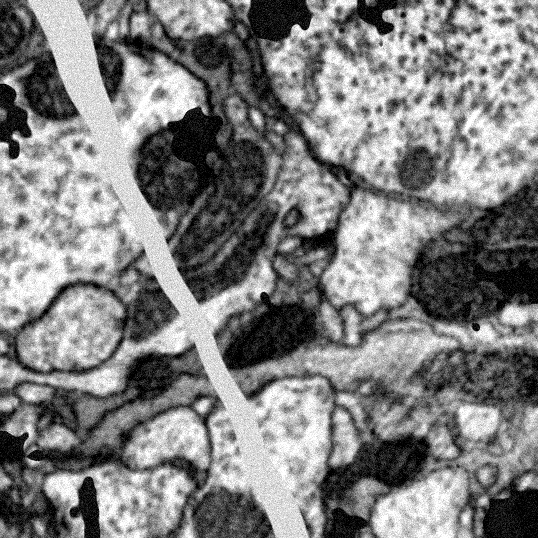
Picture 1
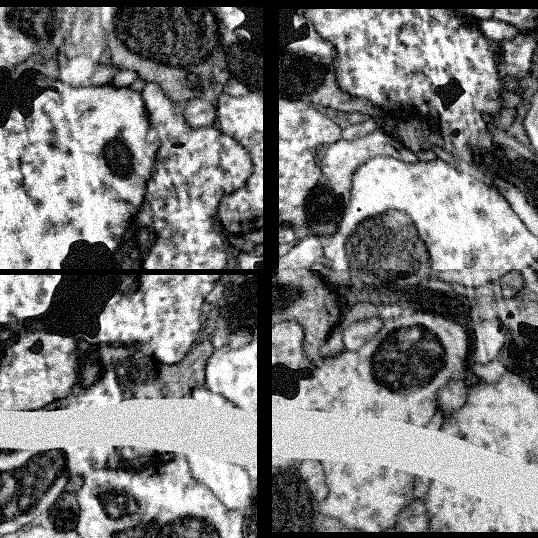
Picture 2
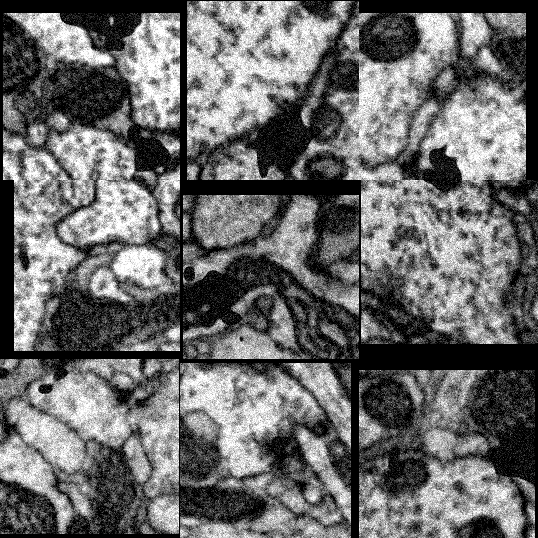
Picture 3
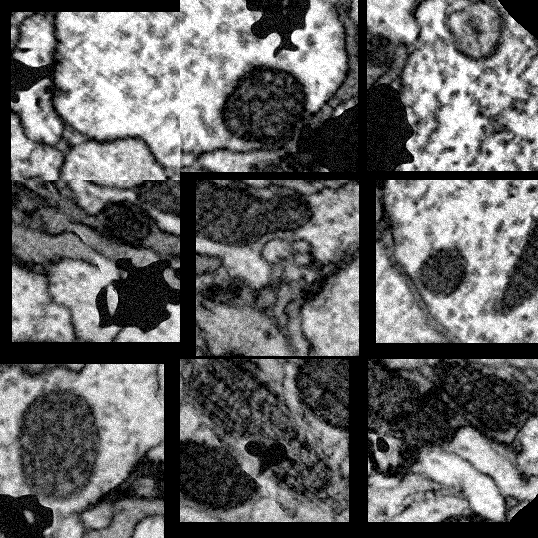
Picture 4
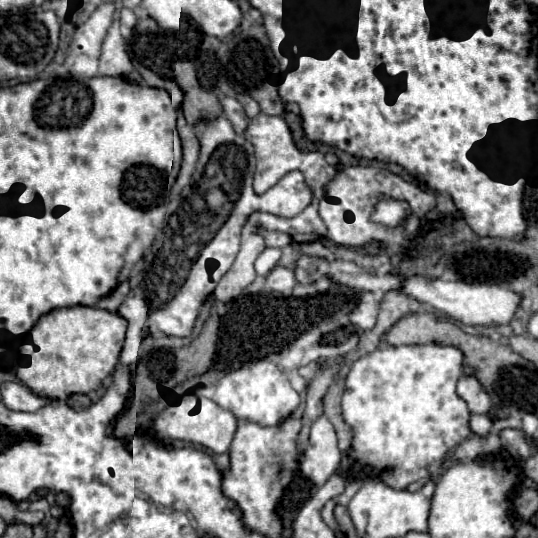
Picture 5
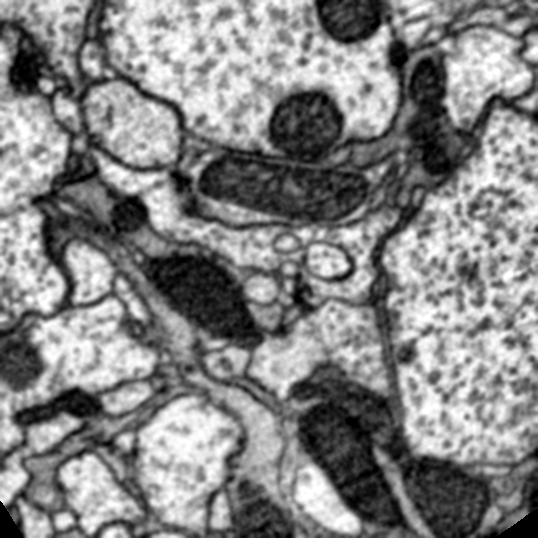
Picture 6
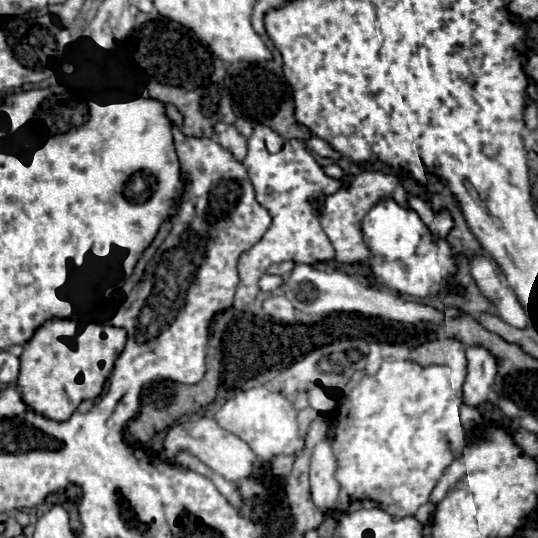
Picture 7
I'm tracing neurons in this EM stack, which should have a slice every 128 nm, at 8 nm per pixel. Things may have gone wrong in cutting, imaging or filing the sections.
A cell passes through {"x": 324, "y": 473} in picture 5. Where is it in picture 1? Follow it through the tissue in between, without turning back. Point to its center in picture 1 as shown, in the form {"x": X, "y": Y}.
{"x": 346, "y": 437}

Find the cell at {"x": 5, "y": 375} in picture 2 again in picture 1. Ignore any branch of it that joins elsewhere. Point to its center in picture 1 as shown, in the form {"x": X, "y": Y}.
{"x": 80, "y": 329}

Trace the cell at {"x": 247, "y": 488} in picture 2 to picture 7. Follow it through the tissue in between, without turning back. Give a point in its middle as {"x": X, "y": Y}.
{"x": 221, "y": 450}

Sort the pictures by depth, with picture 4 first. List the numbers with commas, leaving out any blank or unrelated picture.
4, 1, 6, 5, 7, 3, 2

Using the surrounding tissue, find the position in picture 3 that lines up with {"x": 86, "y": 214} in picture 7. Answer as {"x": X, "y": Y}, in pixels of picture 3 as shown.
{"x": 269, "y": 22}

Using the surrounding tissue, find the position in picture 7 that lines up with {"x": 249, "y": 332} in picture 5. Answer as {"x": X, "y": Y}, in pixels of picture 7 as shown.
{"x": 251, "y": 356}

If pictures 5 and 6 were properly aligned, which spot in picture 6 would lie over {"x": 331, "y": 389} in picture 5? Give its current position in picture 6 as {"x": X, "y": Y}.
{"x": 177, "y": 380}

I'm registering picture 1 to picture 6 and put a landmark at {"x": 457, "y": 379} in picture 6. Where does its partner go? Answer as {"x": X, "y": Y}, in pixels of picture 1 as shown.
{"x": 460, "y": 142}

